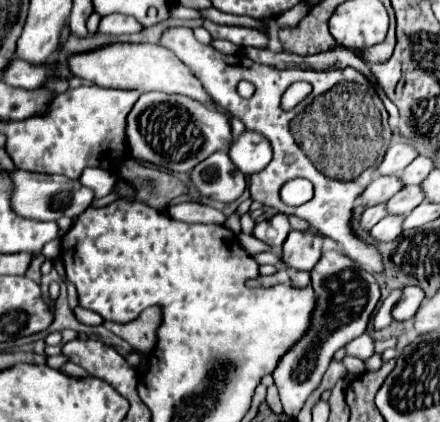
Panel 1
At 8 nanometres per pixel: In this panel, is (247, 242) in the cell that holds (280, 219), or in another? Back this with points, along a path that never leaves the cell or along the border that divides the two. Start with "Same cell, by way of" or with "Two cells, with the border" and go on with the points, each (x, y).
Two cells, with the border (253, 236), (256, 237), (258, 240), (265, 242), (272, 250)

